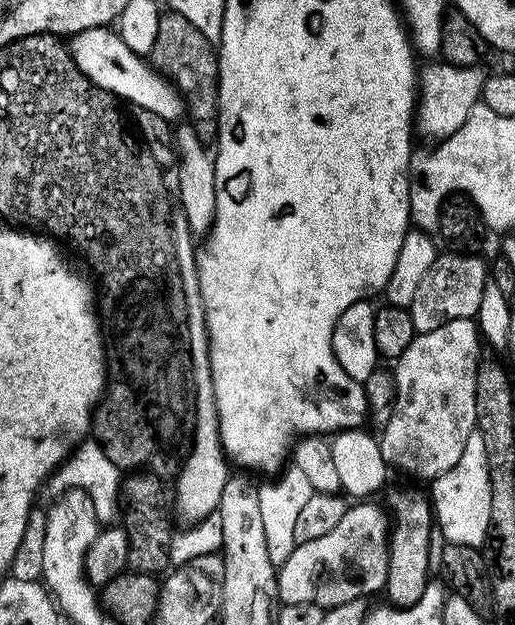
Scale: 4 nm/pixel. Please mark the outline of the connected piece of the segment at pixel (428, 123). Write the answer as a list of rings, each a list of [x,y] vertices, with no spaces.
[[[439,63],[428,65],[418,73],[418,96],[416,98],[416,112],[414,114],[414,129],[417,134],[429,137],[432,143],[446,141],[470,115],[470,111],[481,100],[484,92],[484,78],[486,76],[483,64],[458,68],[456,65]]]

